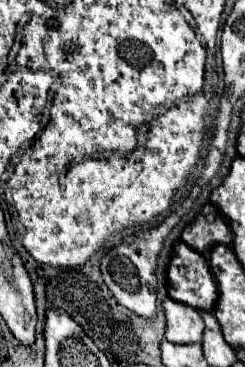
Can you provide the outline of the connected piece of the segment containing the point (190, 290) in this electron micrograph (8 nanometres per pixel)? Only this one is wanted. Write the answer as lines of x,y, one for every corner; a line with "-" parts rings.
182,241
174,245
168,265
168,295
196,311
212,311
218,301
218,287
206,257

